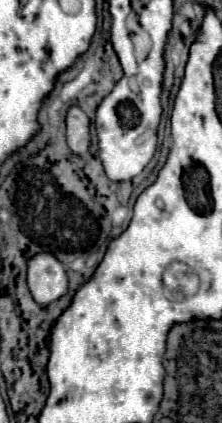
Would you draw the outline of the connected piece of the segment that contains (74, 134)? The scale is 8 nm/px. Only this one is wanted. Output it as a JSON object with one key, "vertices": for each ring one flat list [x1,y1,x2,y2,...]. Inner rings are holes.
{"vertices":[[71,106,67,110,67,144,69,148,79,154,85,156,89,150,89,118,85,116,85,112,79,106]]}

